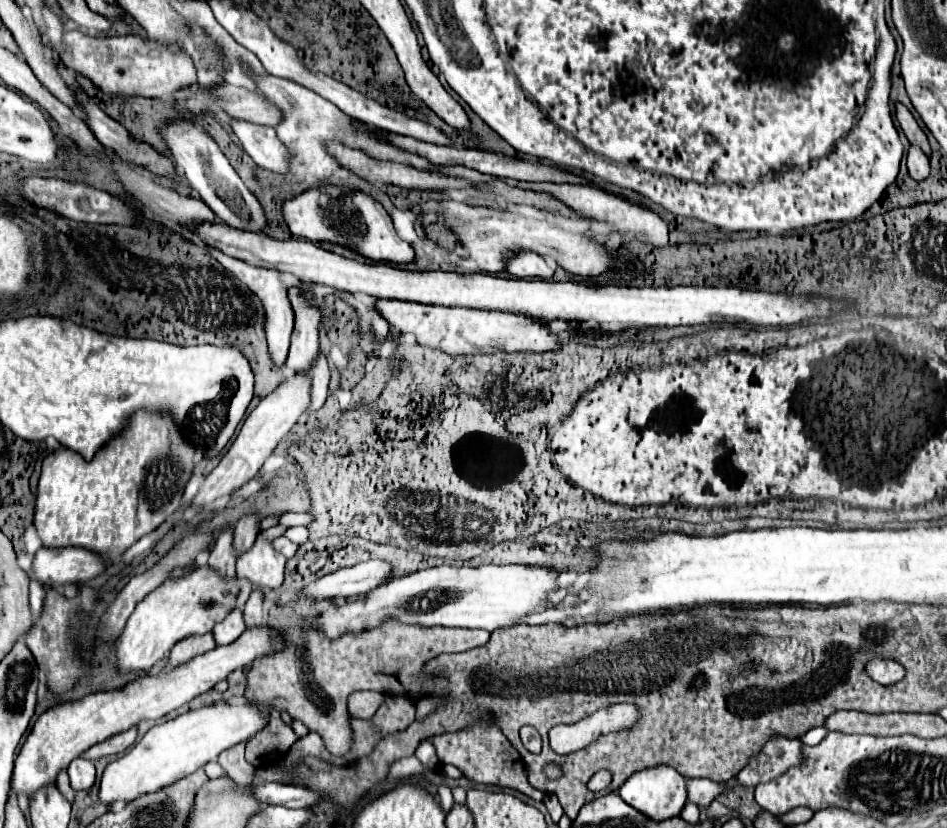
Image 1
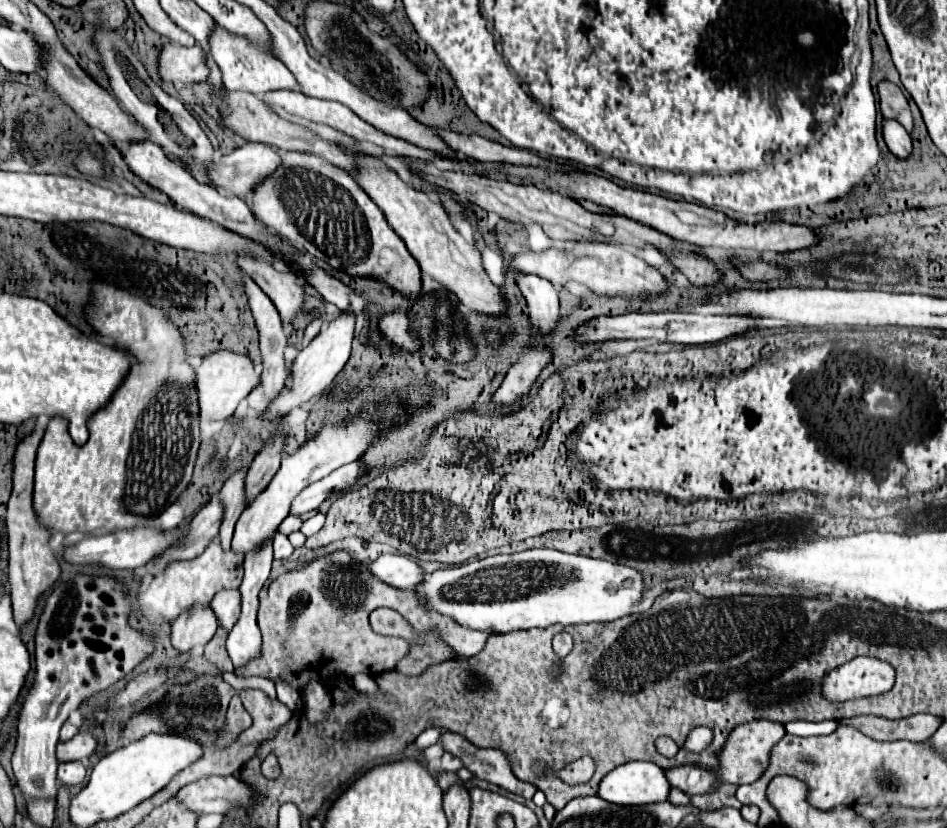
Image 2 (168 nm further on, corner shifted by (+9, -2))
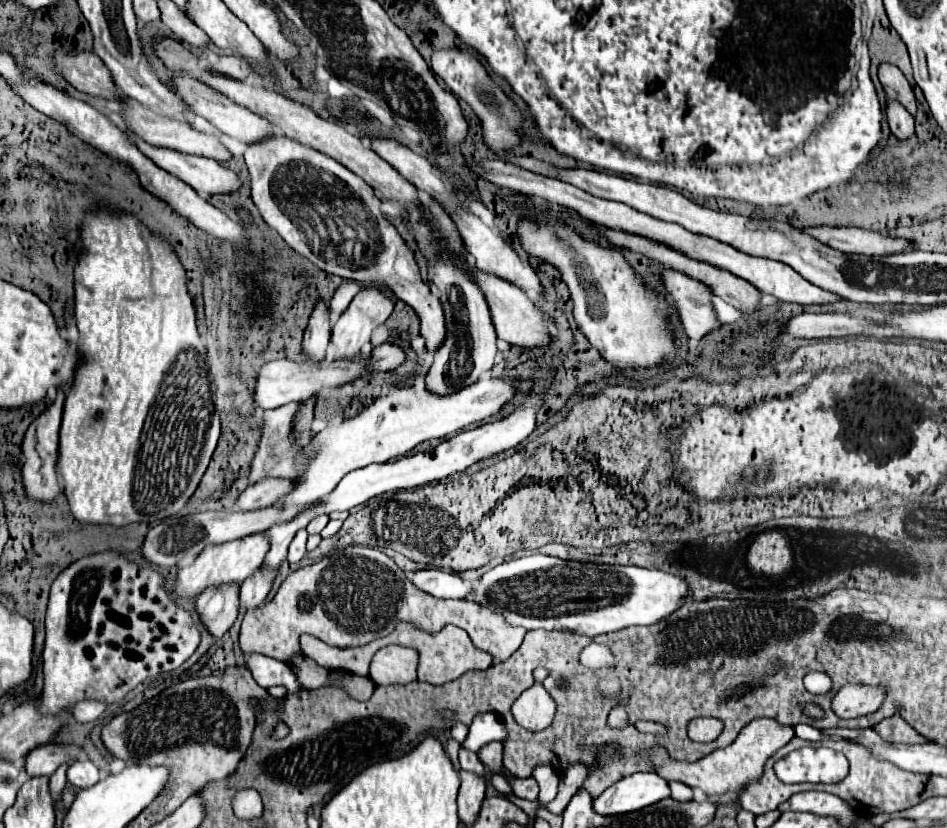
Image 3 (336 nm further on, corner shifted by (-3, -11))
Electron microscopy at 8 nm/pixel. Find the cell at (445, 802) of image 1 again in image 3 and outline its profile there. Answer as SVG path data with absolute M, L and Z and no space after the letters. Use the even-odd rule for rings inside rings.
M460 750L460 766L462 766L462 770L468 770L468 772L474 772L474 774L478 774L478 776L484 776L486 780L494 780L494 774L490 776L490 774L486 774L486 768L482 766L482 762L478 760L478 756L474 754L474 752L470 752L470 750Z

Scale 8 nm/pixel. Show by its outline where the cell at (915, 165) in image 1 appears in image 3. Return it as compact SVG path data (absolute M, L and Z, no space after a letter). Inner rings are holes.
M888 102L886 118L892 134L898 140L908 140L914 136L914 118L902 106L898 106L898 102Z

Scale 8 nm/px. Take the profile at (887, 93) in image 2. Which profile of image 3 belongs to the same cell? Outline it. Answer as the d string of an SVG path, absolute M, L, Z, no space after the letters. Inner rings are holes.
M882 64L878 70L878 78L886 92L886 98L900 102L914 116L916 114L916 98L914 98L914 92L912 92L908 80L904 78L904 74L892 64Z

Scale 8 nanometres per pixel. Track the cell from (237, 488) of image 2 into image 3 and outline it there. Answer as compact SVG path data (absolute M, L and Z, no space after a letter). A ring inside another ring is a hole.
M284 404L276 410L268 410L262 414L260 442L258 442L258 450L256 450L252 466L250 466L250 476L248 476L250 484L262 482L266 478L294 478L294 474L298 474L298 470L302 470L300 466L294 466L294 458L302 450L302 446L294 446L290 442L290 428L292 428L292 418L294 418L296 408L298 408L298 404Z

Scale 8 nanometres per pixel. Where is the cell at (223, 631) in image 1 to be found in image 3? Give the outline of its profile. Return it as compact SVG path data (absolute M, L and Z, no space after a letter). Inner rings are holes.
M258 570L258 574L254 574L254 578L242 582L240 586L240 606L244 606L246 610L258 608L260 604L264 604L272 582L274 582L276 574L266 574L266 570Z

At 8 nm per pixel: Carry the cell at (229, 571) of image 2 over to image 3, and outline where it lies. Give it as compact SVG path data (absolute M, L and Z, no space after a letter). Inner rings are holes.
M252 534L242 540L230 540L220 546L208 546L192 564L178 570L178 578L174 584L174 598L176 600L196 600L208 586L228 586L228 584L242 584L246 578L252 578L254 572L262 566L266 556L266 534Z

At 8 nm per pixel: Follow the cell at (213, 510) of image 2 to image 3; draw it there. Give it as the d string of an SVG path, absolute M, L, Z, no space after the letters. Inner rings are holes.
M270 478L270 482L258 482L258 486L248 486L236 500L236 510L260 510L270 506L278 494L286 492L286 486L290 486L290 480L276 480Z

